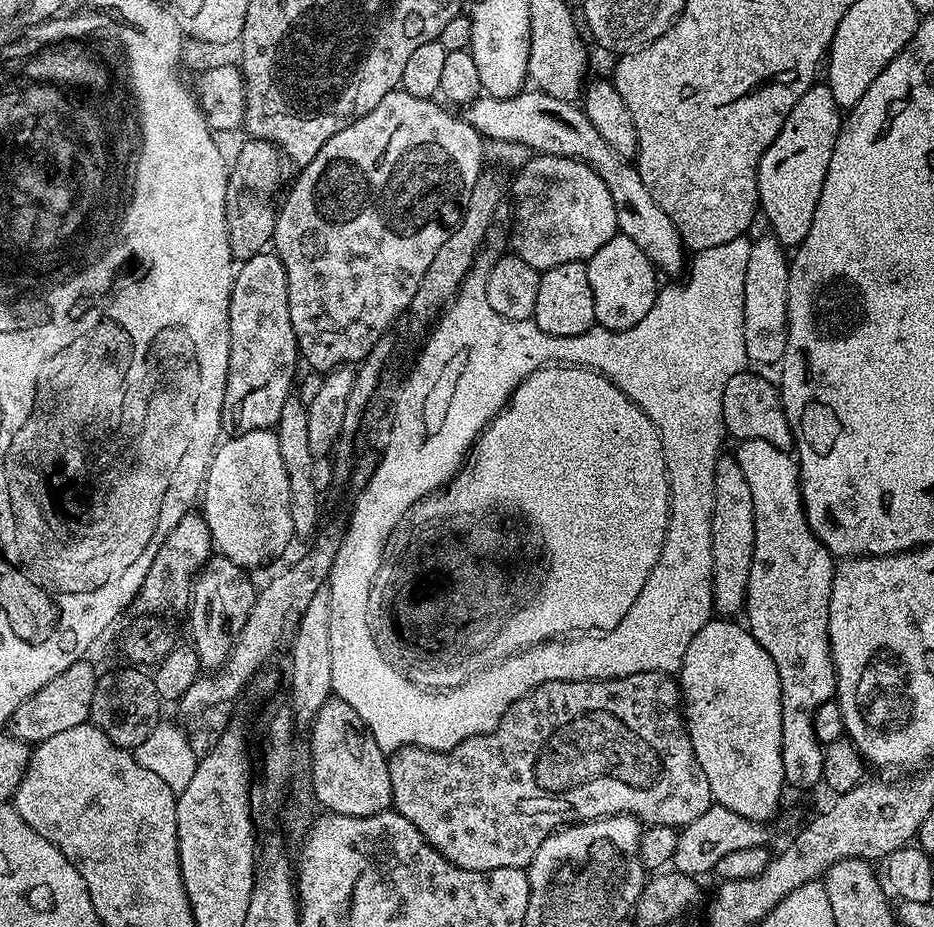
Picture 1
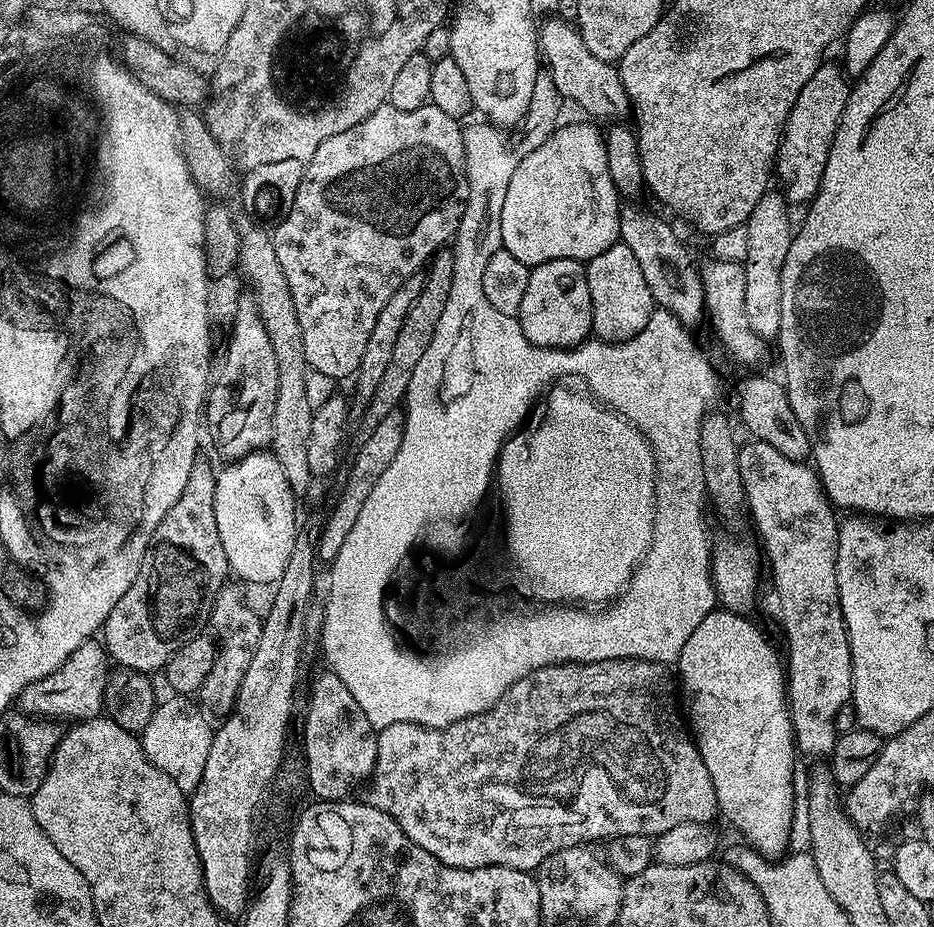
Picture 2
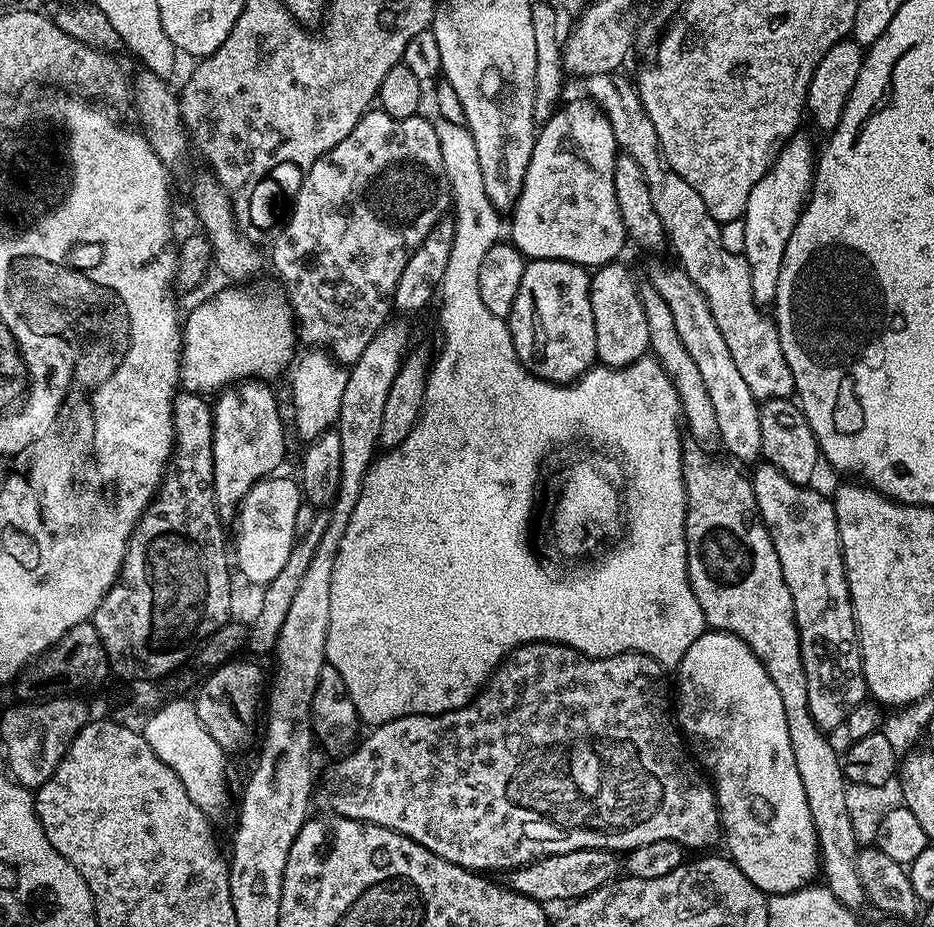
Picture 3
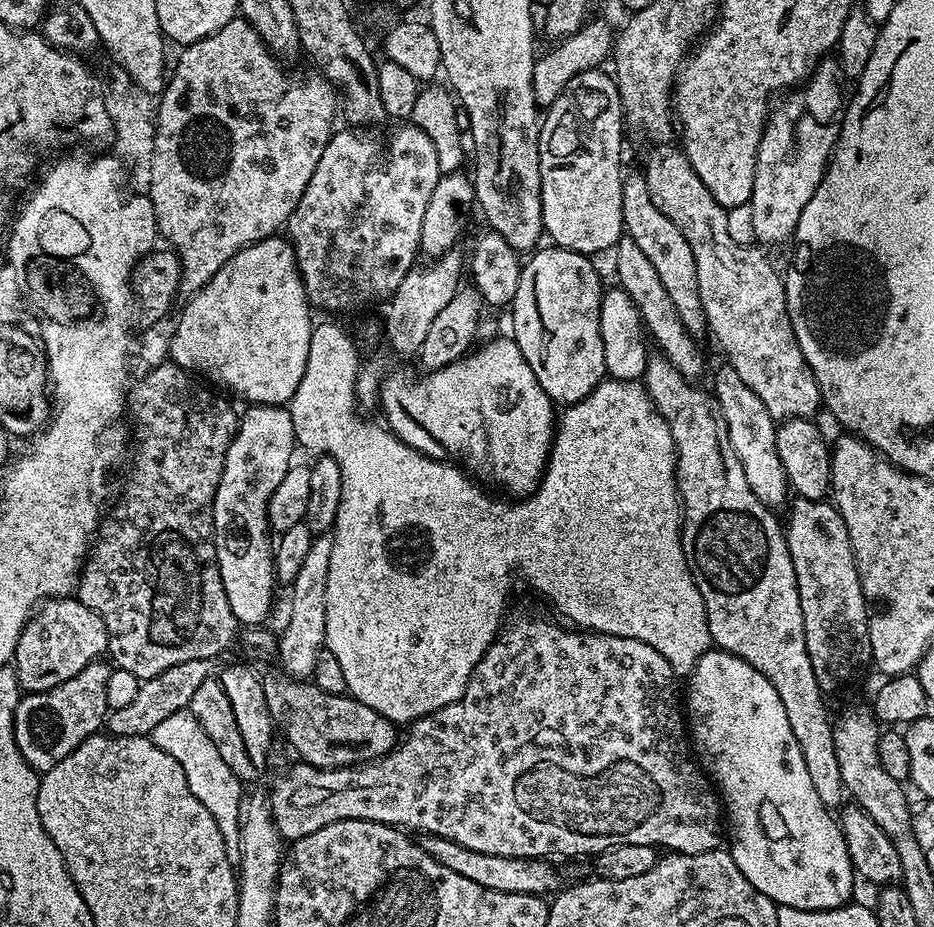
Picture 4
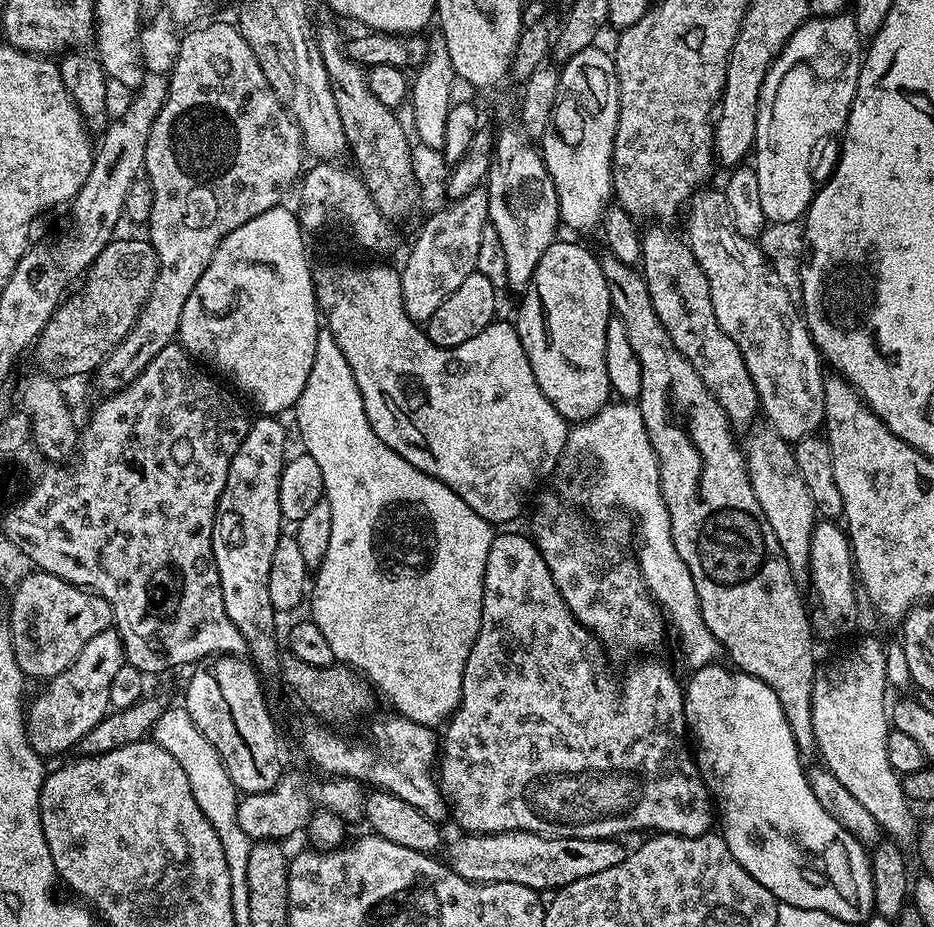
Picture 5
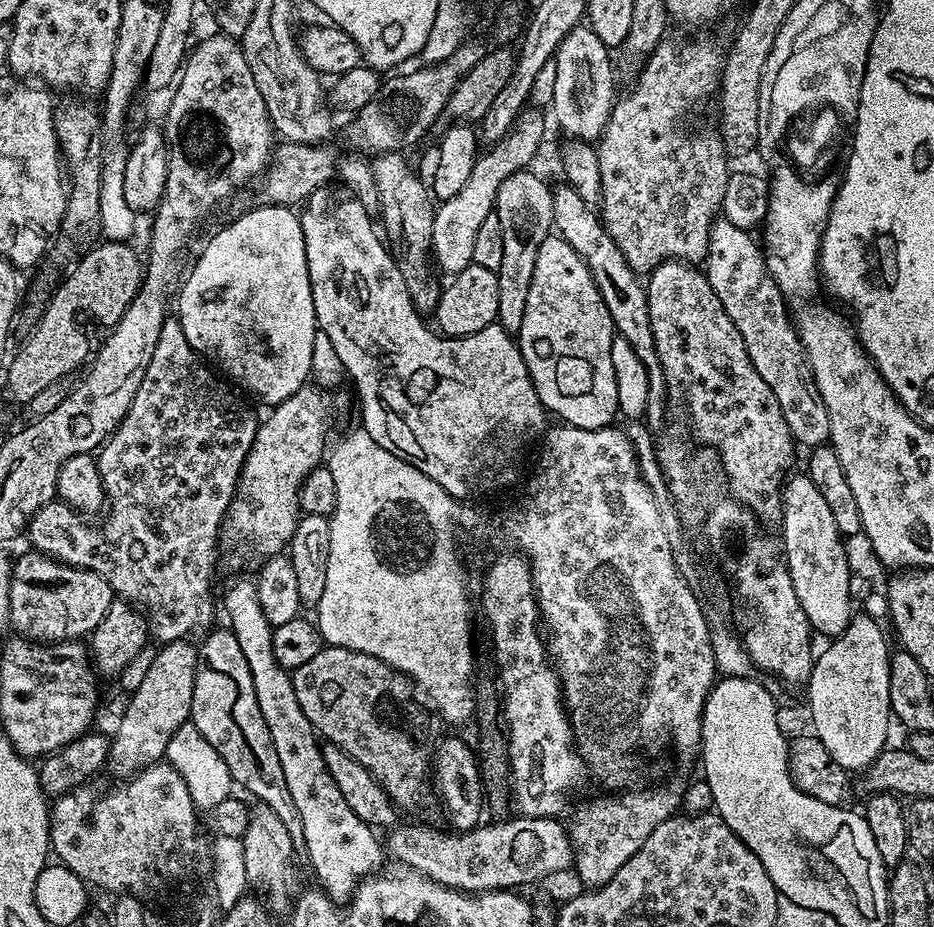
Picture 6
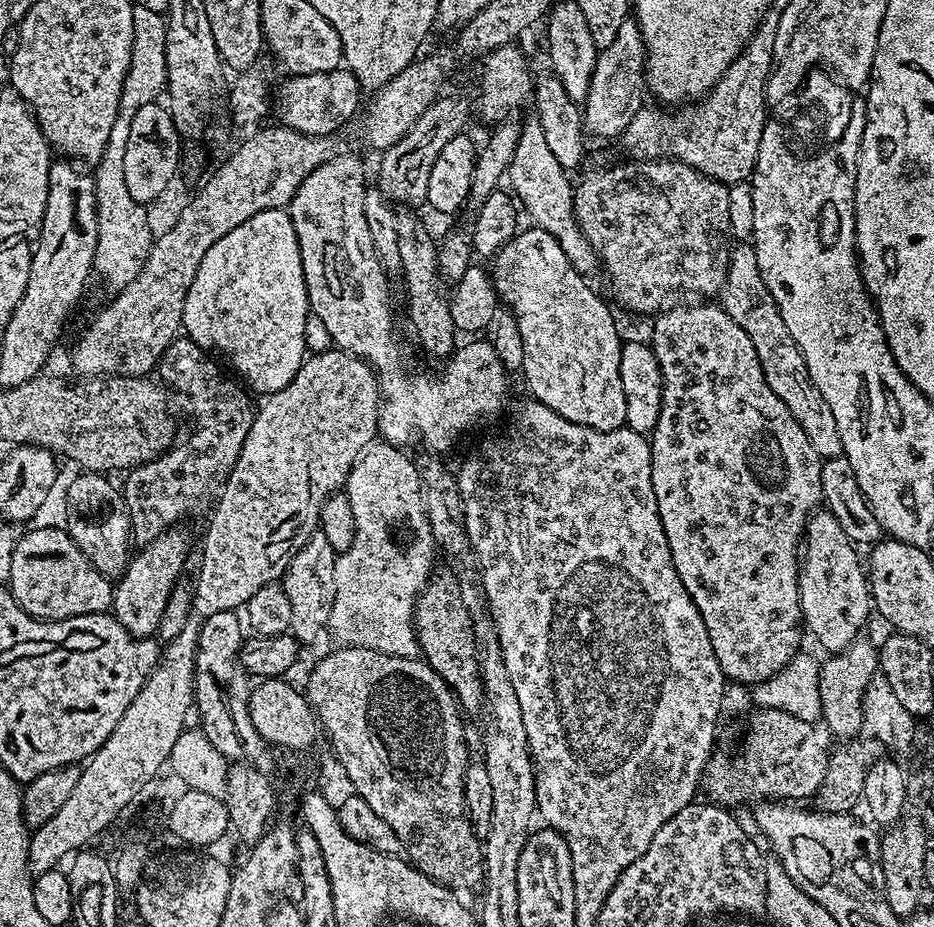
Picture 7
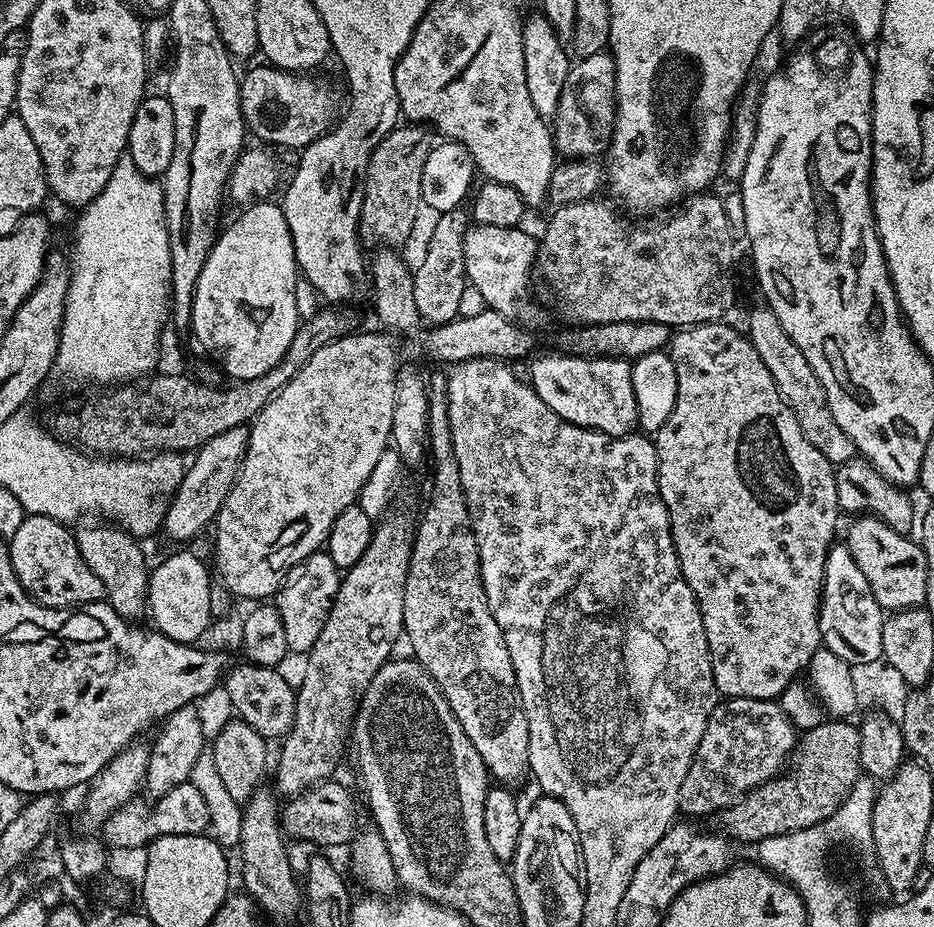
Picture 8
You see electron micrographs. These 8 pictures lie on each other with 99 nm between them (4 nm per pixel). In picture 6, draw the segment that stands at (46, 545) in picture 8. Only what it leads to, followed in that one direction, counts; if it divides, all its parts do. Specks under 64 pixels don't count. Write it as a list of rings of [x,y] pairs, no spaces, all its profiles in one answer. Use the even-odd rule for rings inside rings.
[[[28,550],[25,556],[15,557],[10,582],[10,624],[25,640],[42,644],[58,644],[62,640],[87,637],[102,622],[110,610],[114,593],[111,586],[96,572],[75,568]]]

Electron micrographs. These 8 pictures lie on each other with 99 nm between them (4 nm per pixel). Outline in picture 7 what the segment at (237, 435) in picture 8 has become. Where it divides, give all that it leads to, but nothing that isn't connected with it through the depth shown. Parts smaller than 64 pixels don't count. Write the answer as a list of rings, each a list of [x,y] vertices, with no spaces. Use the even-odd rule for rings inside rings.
[[[184,526],[166,529],[158,538],[147,541],[144,548],[129,559],[128,571],[115,581],[112,589],[111,615],[132,636],[152,638],[157,635],[162,614],[172,589],[177,587],[180,571],[188,560],[192,548],[192,536]]]

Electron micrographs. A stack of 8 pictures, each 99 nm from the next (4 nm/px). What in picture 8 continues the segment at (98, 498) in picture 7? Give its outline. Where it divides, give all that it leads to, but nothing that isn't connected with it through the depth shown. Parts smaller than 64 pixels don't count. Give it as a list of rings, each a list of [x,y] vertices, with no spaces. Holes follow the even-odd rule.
[[[112,522],[86,523],[81,523],[81,528],[75,529],[76,545],[86,566],[90,566],[90,570],[94,570],[94,574],[98,574],[102,581],[106,603],[123,620],[139,621],[139,616],[144,616],[146,612],[150,573],[150,564],[144,561],[144,552],[140,549],[141,541]]]

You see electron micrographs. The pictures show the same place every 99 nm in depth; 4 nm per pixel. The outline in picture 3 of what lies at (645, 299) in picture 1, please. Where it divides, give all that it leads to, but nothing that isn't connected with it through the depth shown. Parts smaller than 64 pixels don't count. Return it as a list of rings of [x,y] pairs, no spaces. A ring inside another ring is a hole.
[[[620,262],[601,264],[591,273],[590,310],[594,314],[594,342],[596,359],[609,368],[621,368],[636,360],[645,359],[649,351],[650,330],[646,326],[646,310],[640,301],[638,280]]]

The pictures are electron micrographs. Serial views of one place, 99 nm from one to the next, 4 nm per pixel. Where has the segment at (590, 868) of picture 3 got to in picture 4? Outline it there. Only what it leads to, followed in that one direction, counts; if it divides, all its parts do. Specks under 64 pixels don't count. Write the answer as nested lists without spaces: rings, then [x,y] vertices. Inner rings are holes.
[[[425,835],[422,847],[446,870],[454,870],[454,874],[462,874],[462,878],[470,878],[470,882],[478,882],[478,886],[486,886],[486,890],[502,890],[506,894],[530,894],[547,897],[561,891],[560,872],[548,858],[529,858],[527,856],[499,856],[498,854],[478,854],[478,850],[466,850],[466,846],[458,846],[441,836]]]

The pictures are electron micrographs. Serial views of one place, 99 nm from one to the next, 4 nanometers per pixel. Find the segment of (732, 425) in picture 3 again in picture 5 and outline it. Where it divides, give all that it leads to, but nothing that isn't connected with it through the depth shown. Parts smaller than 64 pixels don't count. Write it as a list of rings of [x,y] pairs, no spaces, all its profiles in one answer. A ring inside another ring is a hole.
[[[753,423],[748,430],[748,437],[742,440],[742,451],[758,506],[762,506],[762,514],[766,514],[766,522],[770,522],[774,530],[774,538],[778,538],[778,546],[782,546],[793,576],[797,581],[807,581],[810,538],[818,523],[818,513],[810,498],[810,490],[806,490],[806,482],[802,482],[793,445],[767,423]]]

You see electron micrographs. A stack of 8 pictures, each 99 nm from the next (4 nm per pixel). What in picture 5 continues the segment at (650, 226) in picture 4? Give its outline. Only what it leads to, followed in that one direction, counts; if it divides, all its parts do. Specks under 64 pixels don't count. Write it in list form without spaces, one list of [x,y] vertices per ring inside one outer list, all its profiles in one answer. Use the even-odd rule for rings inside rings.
[[[645,227],[640,237],[642,275],[650,290],[650,302],[654,302],[654,310],[666,334],[670,334],[670,342],[674,342],[678,354],[698,370],[698,378],[702,378],[706,390],[719,402],[729,421],[733,425],[747,425],[757,419],[760,399],[742,354],[738,346],[734,346],[734,338],[726,335],[722,326],[718,326],[718,318],[714,318],[706,274],[681,237],[680,241],[674,233],[664,229],[667,227],[656,227],[660,228]]]

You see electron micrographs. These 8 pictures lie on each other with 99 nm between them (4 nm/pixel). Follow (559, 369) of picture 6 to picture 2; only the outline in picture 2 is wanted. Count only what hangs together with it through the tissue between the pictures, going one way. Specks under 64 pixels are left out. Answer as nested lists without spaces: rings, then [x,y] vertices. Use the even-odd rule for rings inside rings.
[[[551,260],[535,265],[527,273],[518,319],[522,334],[535,348],[575,348],[589,339],[592,313],[585,271],[585,265],[578,260]]]

